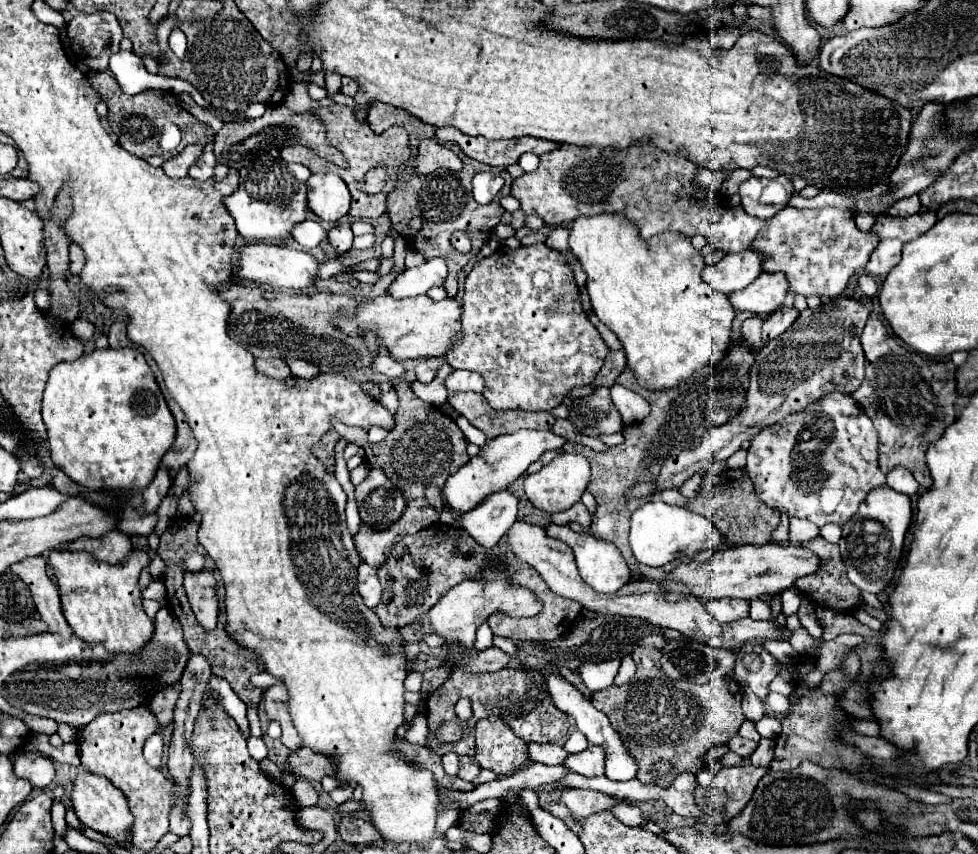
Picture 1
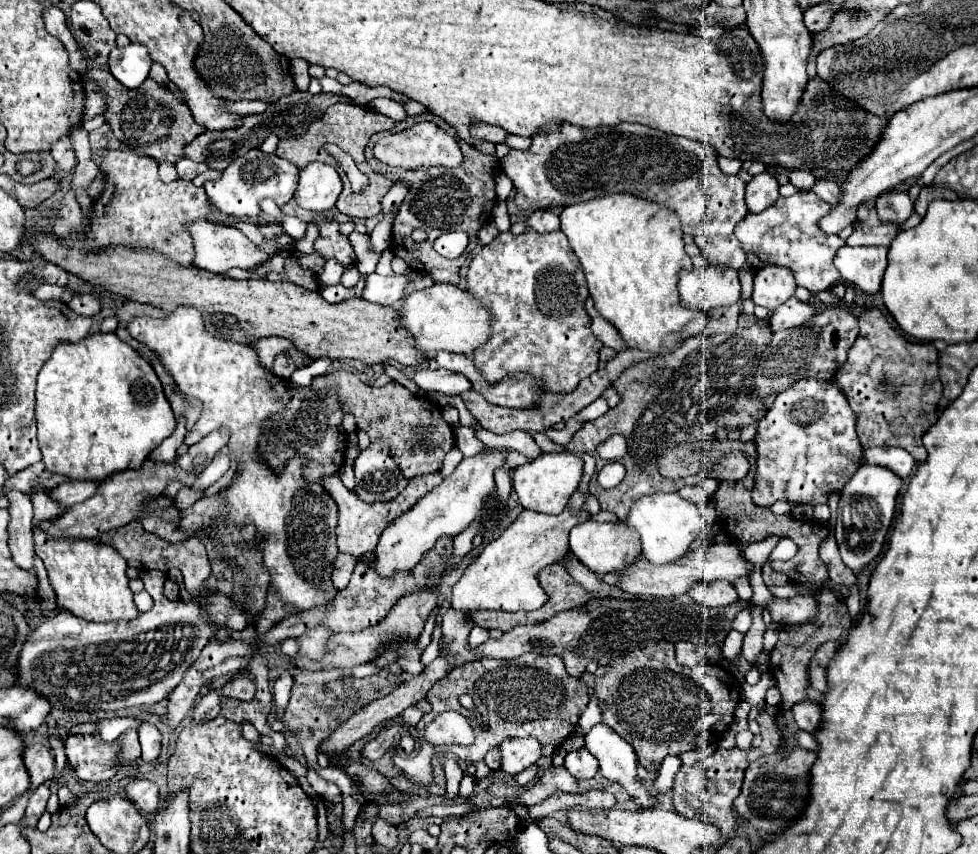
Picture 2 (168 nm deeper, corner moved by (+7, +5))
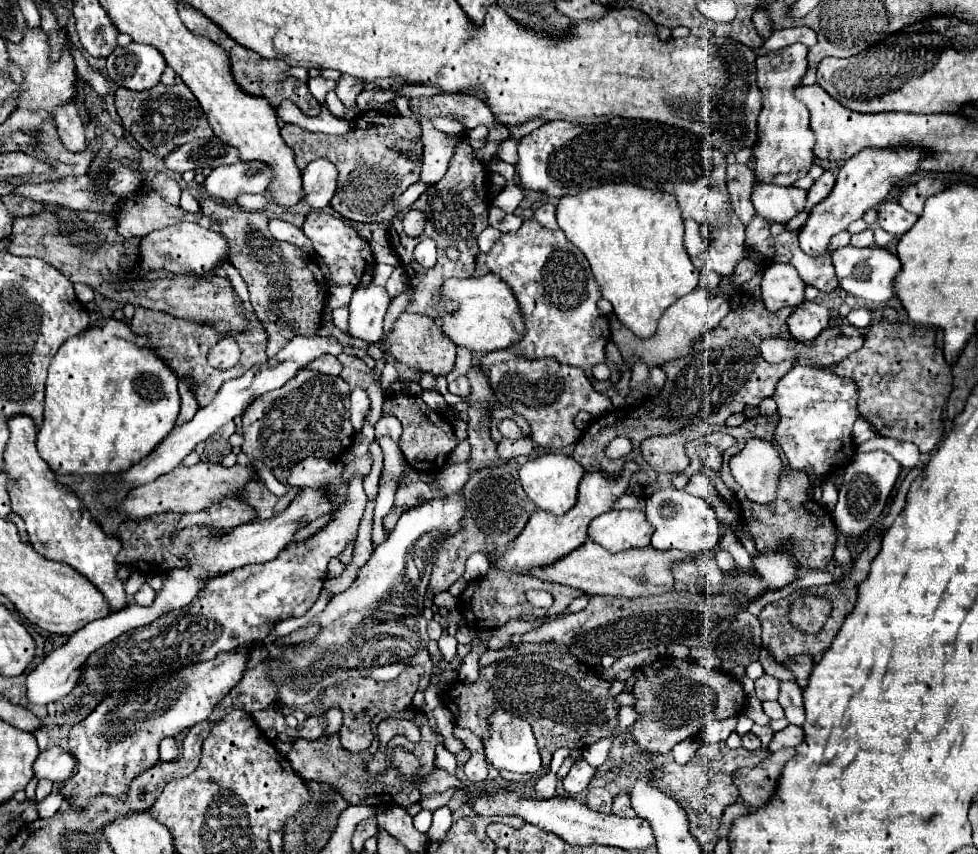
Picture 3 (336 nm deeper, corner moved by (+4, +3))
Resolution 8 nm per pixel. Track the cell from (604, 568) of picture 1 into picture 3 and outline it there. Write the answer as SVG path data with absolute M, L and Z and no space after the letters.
M642 509L608 511L590 523L588 537L604 549L620 553L624 549L648 547L652 527Z

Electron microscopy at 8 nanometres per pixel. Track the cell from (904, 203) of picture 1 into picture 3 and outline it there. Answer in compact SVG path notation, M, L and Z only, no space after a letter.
M884 201L878 207L878 225L886 233L892 233L894 237L902 237L916 221L918 221L918 215L912 215L896 201Z

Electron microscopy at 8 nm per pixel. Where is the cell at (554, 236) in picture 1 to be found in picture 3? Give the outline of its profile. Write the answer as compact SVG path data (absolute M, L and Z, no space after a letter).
M544 203L536 209L534 213L534 219L544 225L546 229L558 229L558 223L556 223L556 209L552 203Z

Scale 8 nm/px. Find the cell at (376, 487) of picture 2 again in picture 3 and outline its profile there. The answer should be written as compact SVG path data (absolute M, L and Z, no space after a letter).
M382 415L380 421L376 423L376 435L388 435L388 437L392 437L394 441L398 441L400 433L402 433L402 425L400 425L400 421L398 421L396 417L392 417L392 415Z

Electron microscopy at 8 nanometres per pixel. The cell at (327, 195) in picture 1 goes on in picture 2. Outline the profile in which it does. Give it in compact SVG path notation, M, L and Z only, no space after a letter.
M309 163L301 169L299 187L295 191L295 201L299 207L325 213L329 211L341 195L341 177L339 173L325 163Z

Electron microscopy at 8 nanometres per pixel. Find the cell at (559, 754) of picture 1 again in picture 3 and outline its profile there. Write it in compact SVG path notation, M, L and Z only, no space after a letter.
M498 709L492 715L488 715L488 729L490 729L490 733L488 733L488 737L482 739L482 745L484 745L486 761L490 765L494 765L496 769L508 769L514 773L536 773L542 767L536 739L534 739L530 723L526 719L512 715L504 709Z

